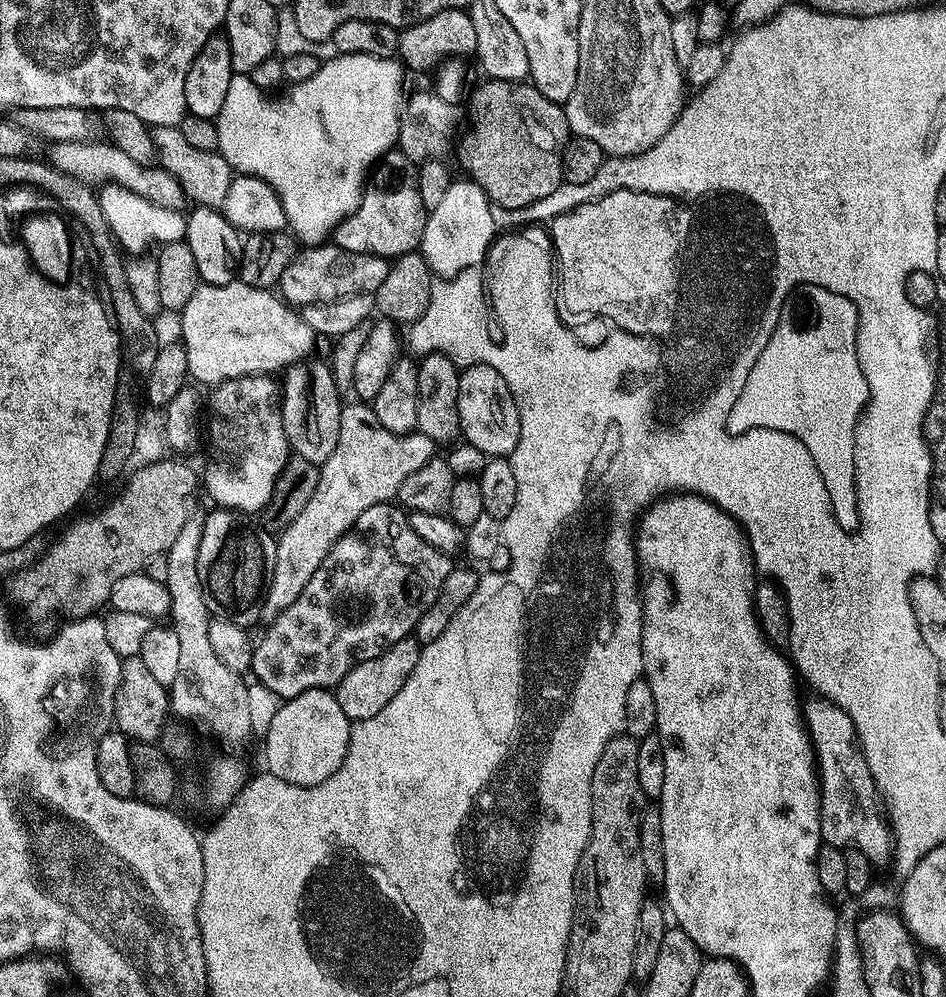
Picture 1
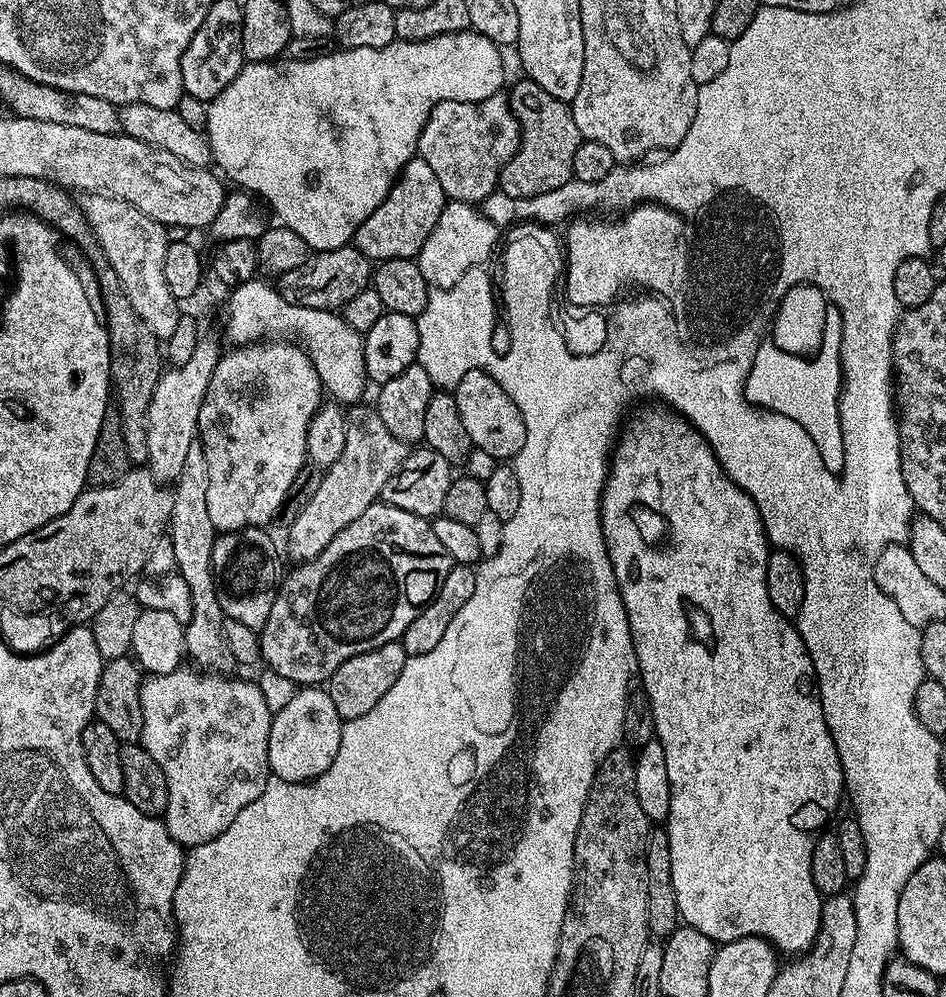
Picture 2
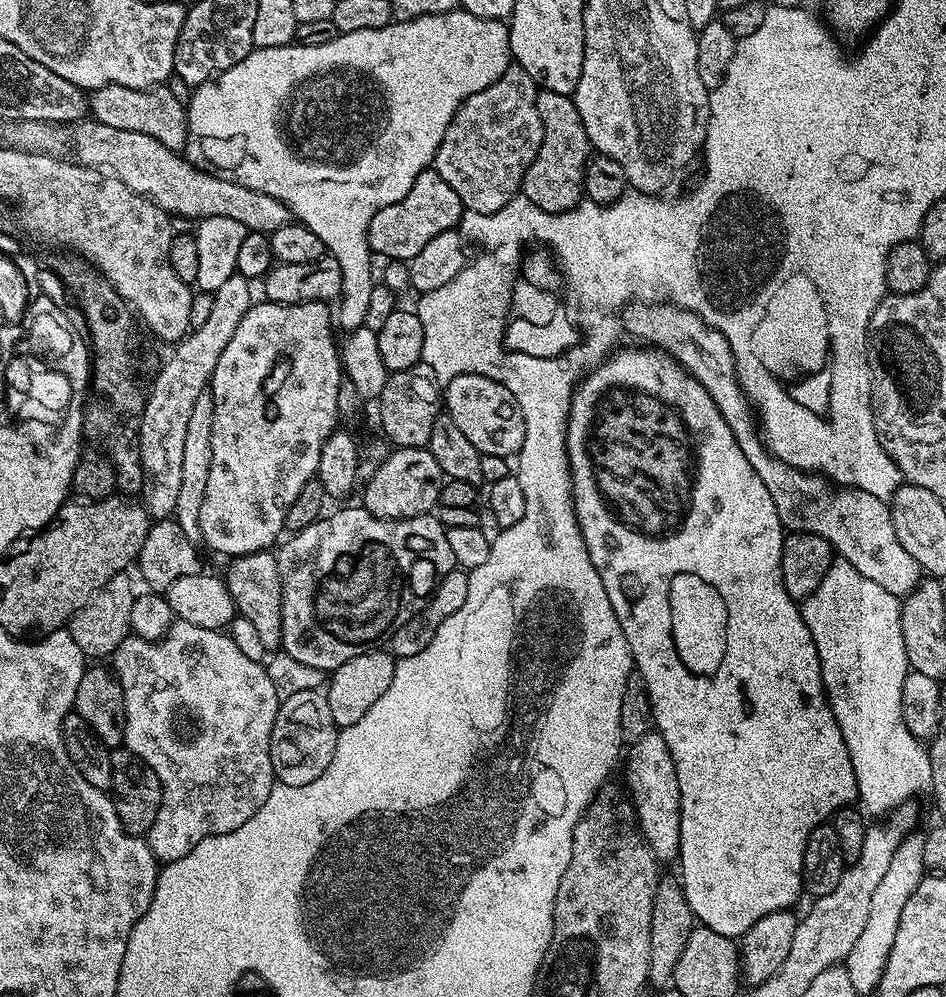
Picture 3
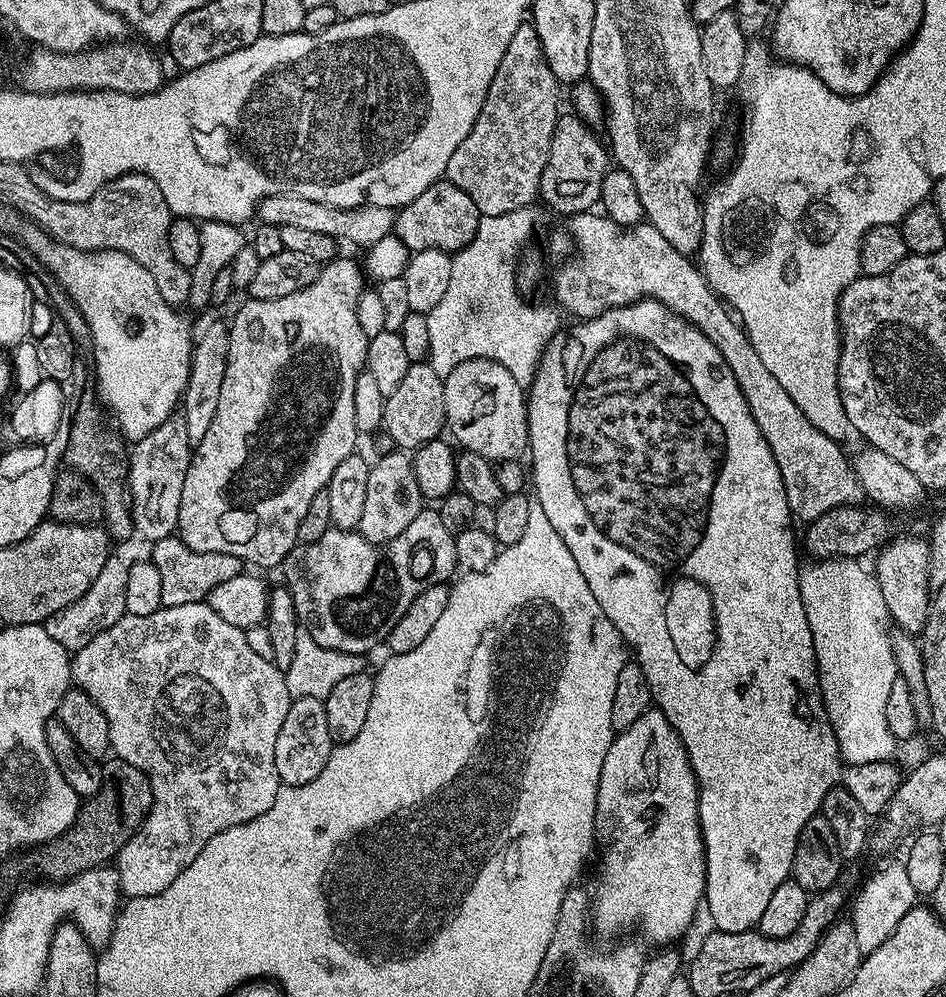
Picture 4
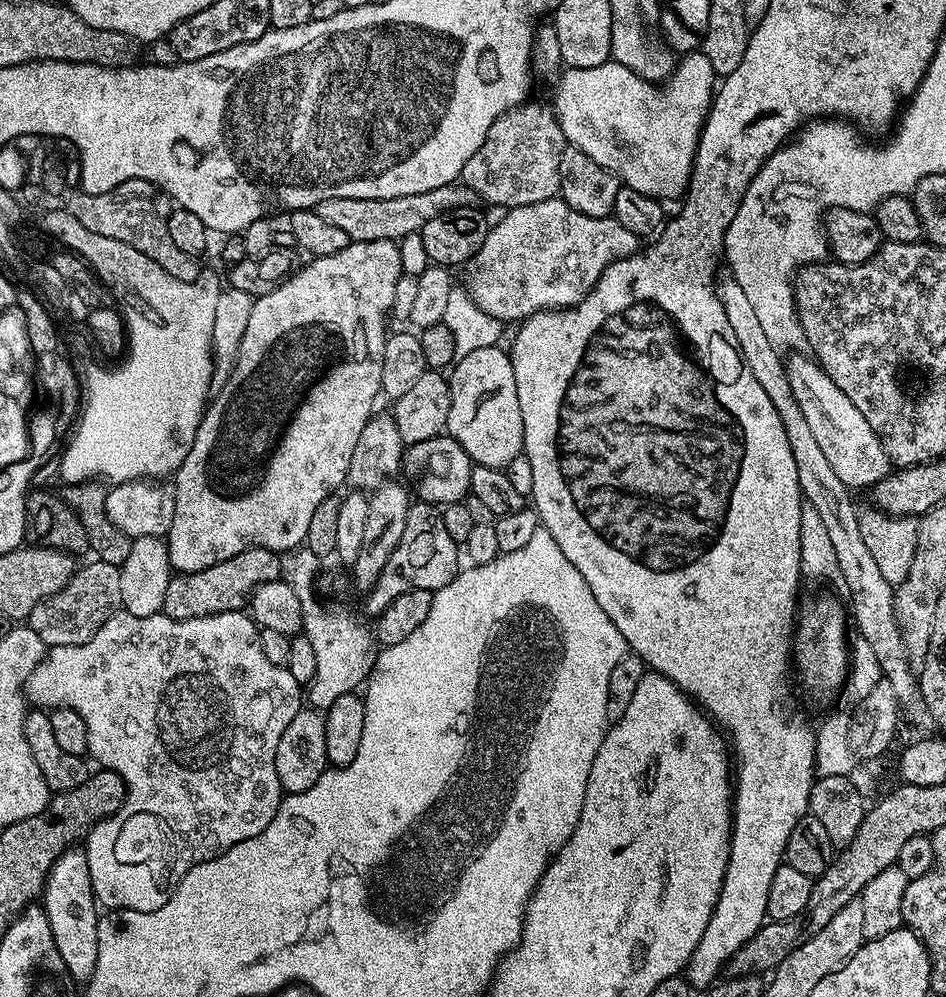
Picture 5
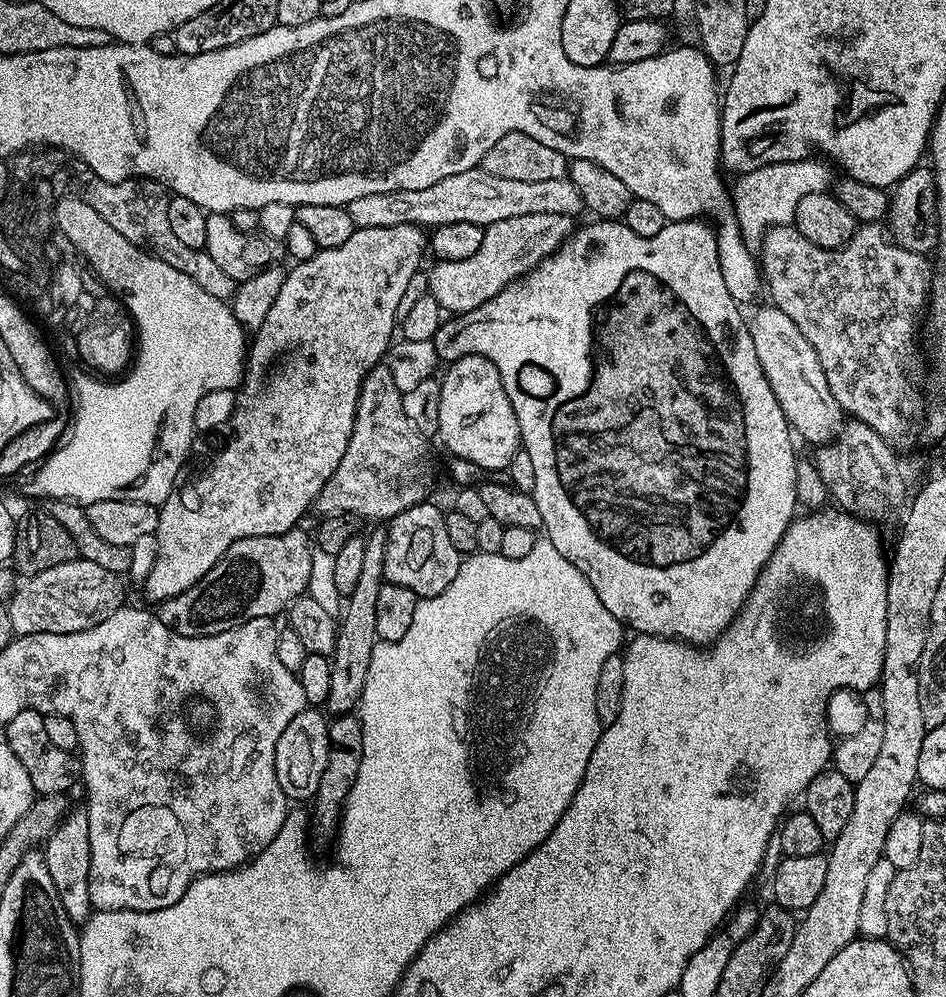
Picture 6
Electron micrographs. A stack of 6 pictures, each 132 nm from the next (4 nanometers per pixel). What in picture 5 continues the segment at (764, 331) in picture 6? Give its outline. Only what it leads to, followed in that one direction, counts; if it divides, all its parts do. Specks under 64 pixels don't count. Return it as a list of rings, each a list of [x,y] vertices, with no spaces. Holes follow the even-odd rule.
[[[800,354],[789,355],[792,357],[787,357],[786,360],[790,390],[794,390],[794,398],[802,410],[802,418],[806,418],[806,423],[809,424],[814,439],[818,441],[818,447],[822,449],[822,454],[826,454],[826,459],[834,469],[834,474],[838,474],[838,478],[842,478],[842,482],[849,490],[871,489],[872,485],[878,483],[890,471],[890,461],[882,442],[876,437],[874,430],[870,430],[870,422],[866,422],[866,418],[862,418],[858,406],[854,406],[854,402],[850,402],[850,398],[846,398],[846,394],[842,394],[842,390],[838,390],[838,386],[834,386],[832,379],[825,374],[815,359],[808,354],[796,355]]]

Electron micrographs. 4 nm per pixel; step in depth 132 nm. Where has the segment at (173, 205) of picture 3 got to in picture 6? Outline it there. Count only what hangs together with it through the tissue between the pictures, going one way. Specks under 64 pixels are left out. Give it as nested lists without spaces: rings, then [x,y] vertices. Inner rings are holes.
[[[483,166],[462,170],[462,174],[450,174],[450,178],[442,178],[442,182],[426,186],[426,190],[394,190],[386,194],[362,194],[362,198],[354,198],[354,202],[350,202],[346,207],[357,228],[418,224],[428,230],[450,222],[474,222],[487,226],[494,222],[502,222],[506,218],[522,218],[522,214],[562,214],[576,218],[579,217],[579,212],[585,211],[582,194],[578,194],[578,186],[574,186],[574,182],[567,176],[550,178],[543,182],[517,182],[514,178],[498,178],[498,174],[490,174]]]

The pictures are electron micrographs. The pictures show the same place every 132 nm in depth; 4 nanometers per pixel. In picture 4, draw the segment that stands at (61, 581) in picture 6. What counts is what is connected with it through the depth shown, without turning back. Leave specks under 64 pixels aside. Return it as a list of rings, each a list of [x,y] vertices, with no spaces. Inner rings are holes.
[[[116,554],[109,555],[106,566],[102,566],[102,571],[98,578],[94,578],[90,590],[86,590],[86,594],[82,594],[78,602],[70,602],[70,606],[58,610],[58,614],[44,621],[46,634],[50,634],[54,642],[59,642],[67,648],[69,653],[75,654],[79,648],[86,646],[98,634],[102,634],[102,630],[114,626],[114,622],[118,622],[118,618],[127,613],[126,582],[129,565],[128,560],[124,561]]]

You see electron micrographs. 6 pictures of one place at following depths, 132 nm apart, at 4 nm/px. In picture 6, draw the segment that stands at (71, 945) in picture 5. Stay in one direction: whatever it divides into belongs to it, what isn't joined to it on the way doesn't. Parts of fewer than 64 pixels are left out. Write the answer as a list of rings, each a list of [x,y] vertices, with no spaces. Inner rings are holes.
[[[73,807],[60,821],[60,825],[50,833],[48,839],[42,845],[46,870],[50,870],[50,879],[54,881],[54,890],[58,890],[58,899],[62,902],[62,910],[72,920],[72,923],[80,926],[92,915],[94,909],[90,902],[90,818],[87,807]]]

